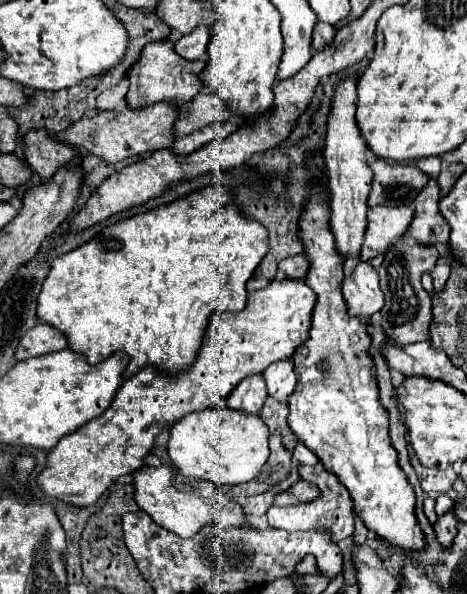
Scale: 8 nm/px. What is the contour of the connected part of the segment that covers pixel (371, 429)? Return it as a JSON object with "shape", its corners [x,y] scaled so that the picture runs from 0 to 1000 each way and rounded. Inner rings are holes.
{"shape":[[[685,316],[672,320],[642,367],[642,377],[647,377],[642,394],[655,418],[655,431],[664,438],[664,455],[651,475],[681,495],[681,505],[668,525],[664,569],[647,582],[638,582],[638,589],[625,599],[638,646],[617,673],[617,717],[638,734],[638,741],[655,747],[655,754],[664,754],[681,771],[690,771],[690,781],[702,791],[711,791],[728,811],[737,811],[737,818],[745,822],[758,842],[758,859],[775,872],[788,892],[805,896],[835,919],[852,919],[861,926],[908,926],[912,906],[887,865],[891,835],[869,798],[852,781],[848,758],[831,734],[831,694],[818,684],[809,667],[805,620],[788,593],[797,569],[784,556],[784,545],[767,535],[749,535],[741,525],[741,508],[732,498],[732,468],[737,468],[732,434],[719,424],[715,394],[707,391],[707,380],[702,380],[707,357],[702,357],[702,347],[694,343],[694,333],[698,327]]]}

